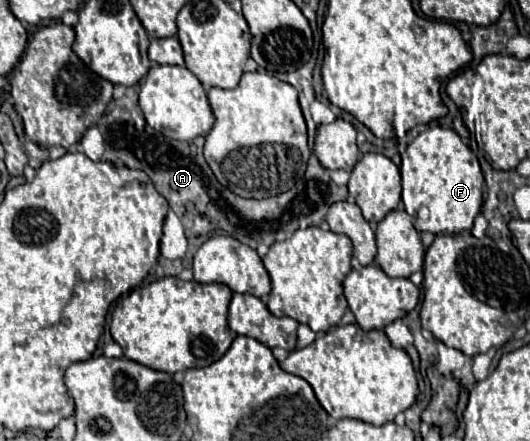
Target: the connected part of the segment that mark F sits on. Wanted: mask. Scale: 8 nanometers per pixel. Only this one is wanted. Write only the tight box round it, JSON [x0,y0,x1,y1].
[400,127,482,233]

